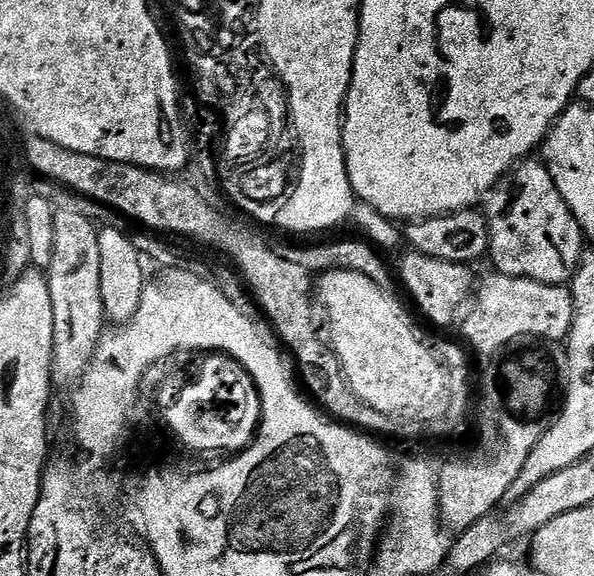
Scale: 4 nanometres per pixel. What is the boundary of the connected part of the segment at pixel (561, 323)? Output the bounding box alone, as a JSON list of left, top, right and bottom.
[465,273,573,357]

